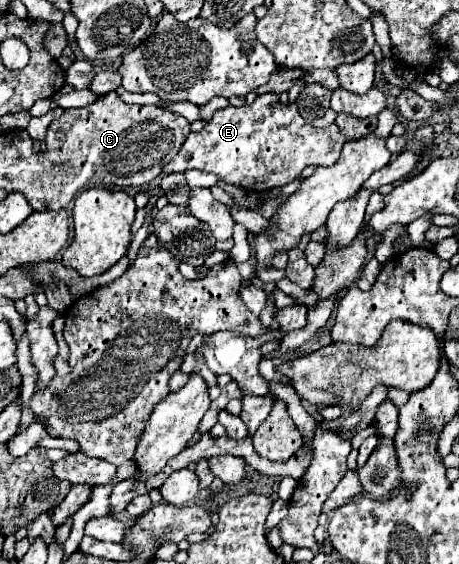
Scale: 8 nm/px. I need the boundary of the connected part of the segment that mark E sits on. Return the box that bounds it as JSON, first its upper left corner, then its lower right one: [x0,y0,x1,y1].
[164,93,346,193]

